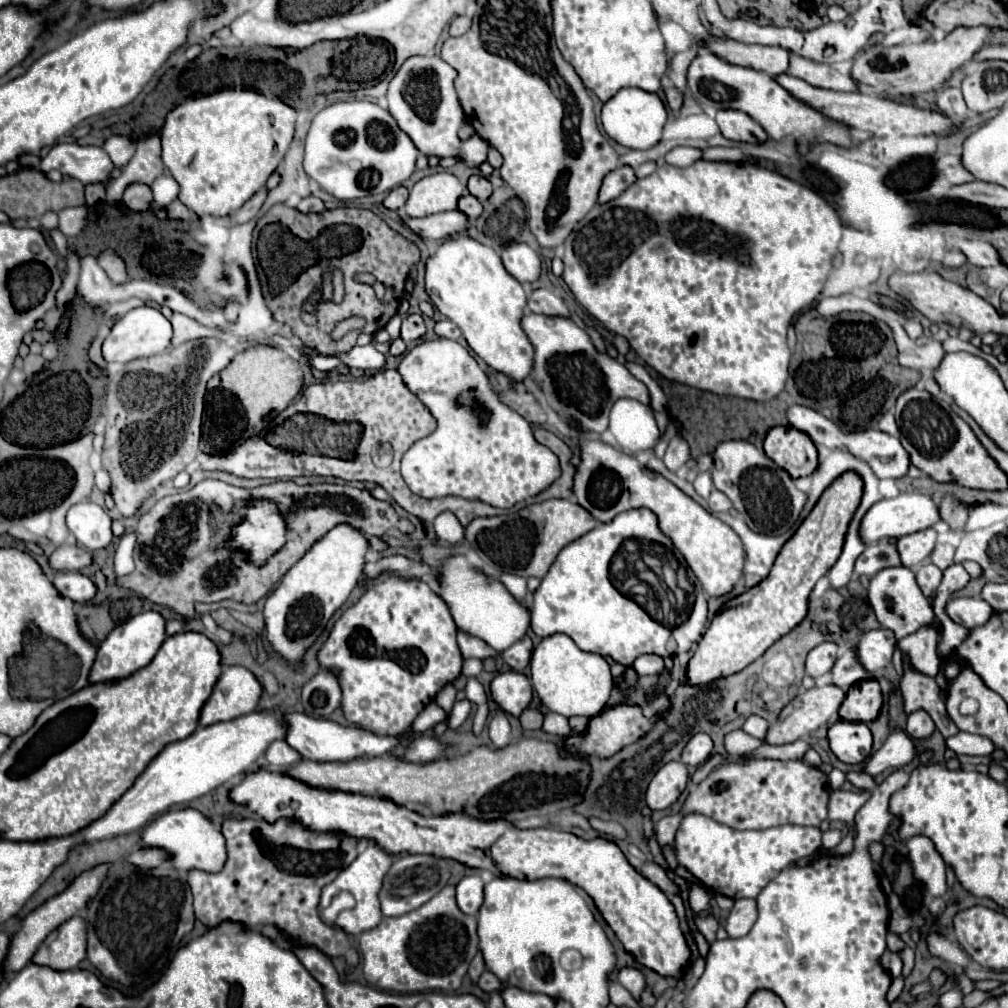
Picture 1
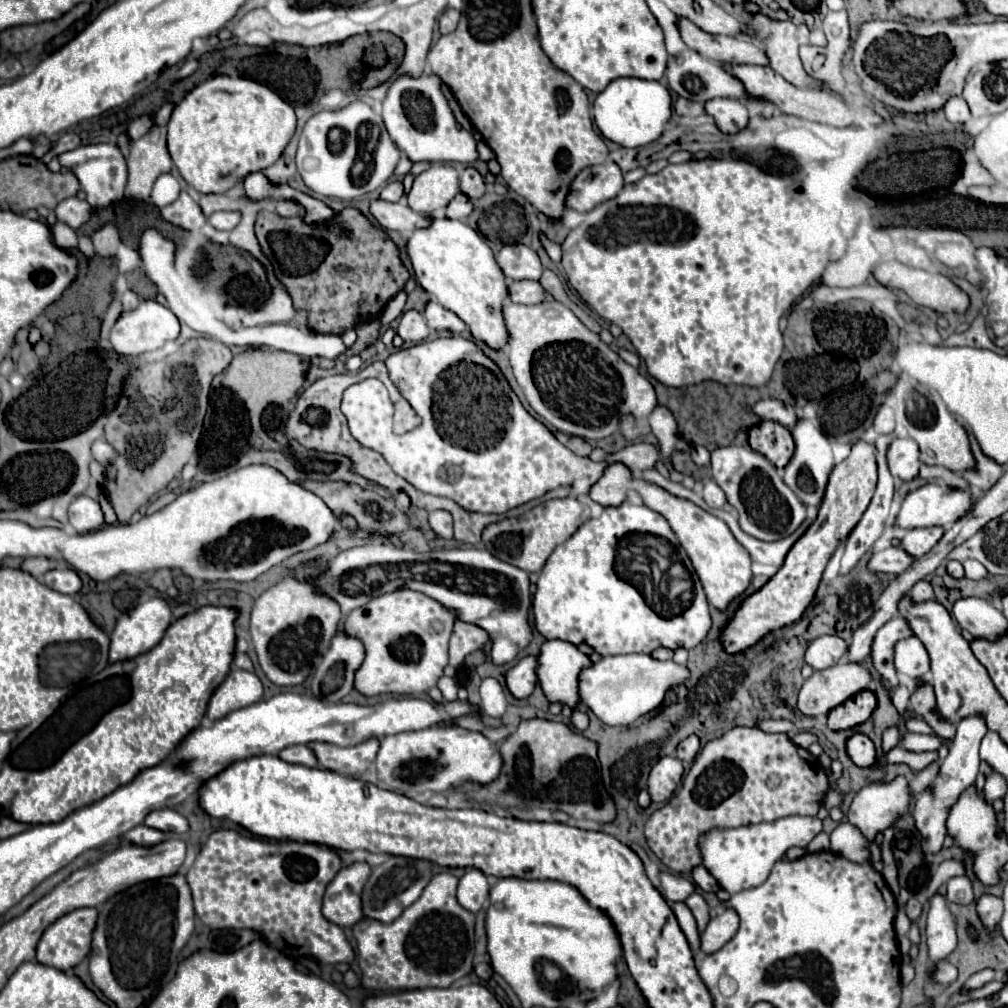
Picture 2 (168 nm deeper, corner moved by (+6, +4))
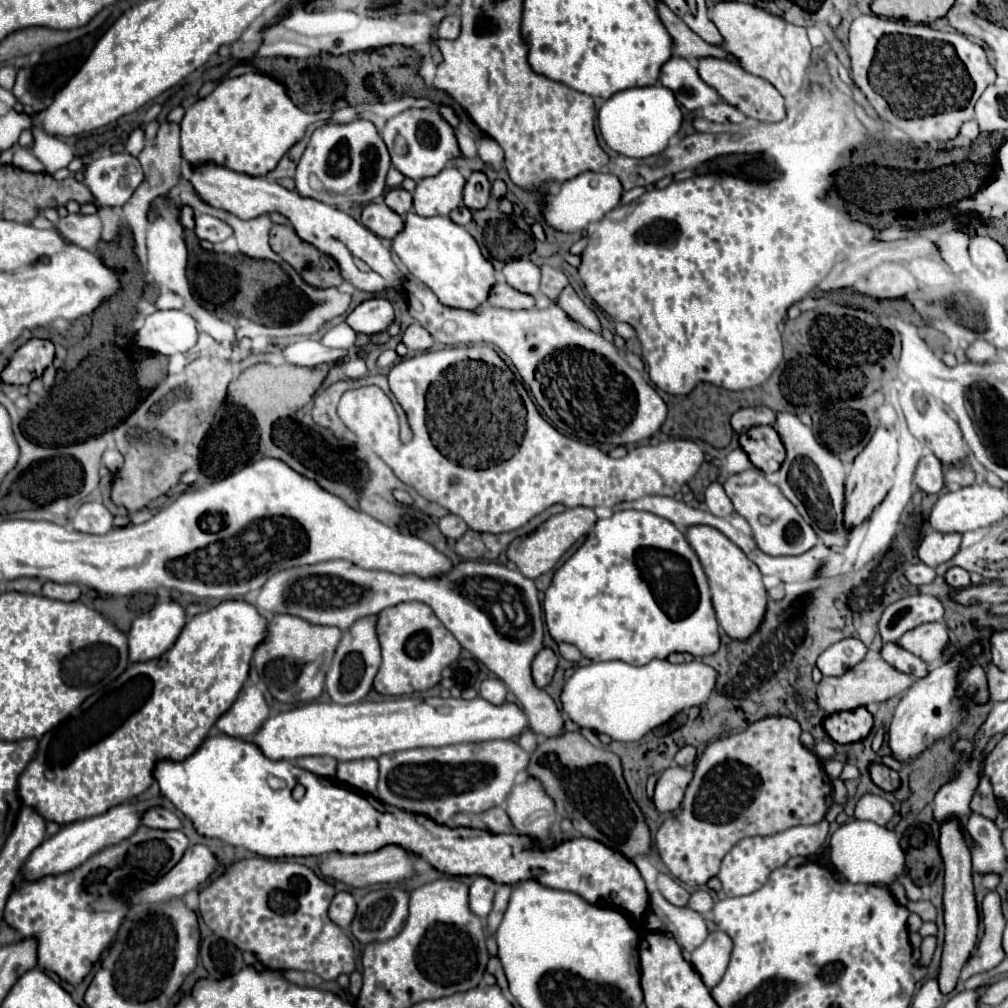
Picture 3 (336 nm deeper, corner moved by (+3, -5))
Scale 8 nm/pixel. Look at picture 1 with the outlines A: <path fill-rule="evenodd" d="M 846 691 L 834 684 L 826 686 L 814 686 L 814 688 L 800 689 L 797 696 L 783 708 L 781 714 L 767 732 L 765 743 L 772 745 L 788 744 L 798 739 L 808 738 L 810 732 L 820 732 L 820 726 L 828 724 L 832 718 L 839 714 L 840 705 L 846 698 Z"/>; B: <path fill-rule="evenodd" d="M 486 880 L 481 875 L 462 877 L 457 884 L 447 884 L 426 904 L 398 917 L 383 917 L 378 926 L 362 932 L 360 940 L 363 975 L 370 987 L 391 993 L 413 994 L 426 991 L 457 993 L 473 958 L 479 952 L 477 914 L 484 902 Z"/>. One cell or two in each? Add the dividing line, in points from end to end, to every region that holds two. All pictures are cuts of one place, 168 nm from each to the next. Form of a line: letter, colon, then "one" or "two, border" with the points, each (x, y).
A: one
B: two, border (455, 884), (456, 904), (465, 913), (476, 917)

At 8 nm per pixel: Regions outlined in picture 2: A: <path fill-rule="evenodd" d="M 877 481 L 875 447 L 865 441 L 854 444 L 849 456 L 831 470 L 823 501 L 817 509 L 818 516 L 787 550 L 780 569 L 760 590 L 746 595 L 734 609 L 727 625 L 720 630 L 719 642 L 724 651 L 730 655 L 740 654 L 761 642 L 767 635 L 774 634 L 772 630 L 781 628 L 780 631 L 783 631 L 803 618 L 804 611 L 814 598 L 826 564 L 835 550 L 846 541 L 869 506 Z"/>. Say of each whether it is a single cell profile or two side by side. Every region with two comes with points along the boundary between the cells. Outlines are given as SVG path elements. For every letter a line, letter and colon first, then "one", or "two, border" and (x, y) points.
A: one

